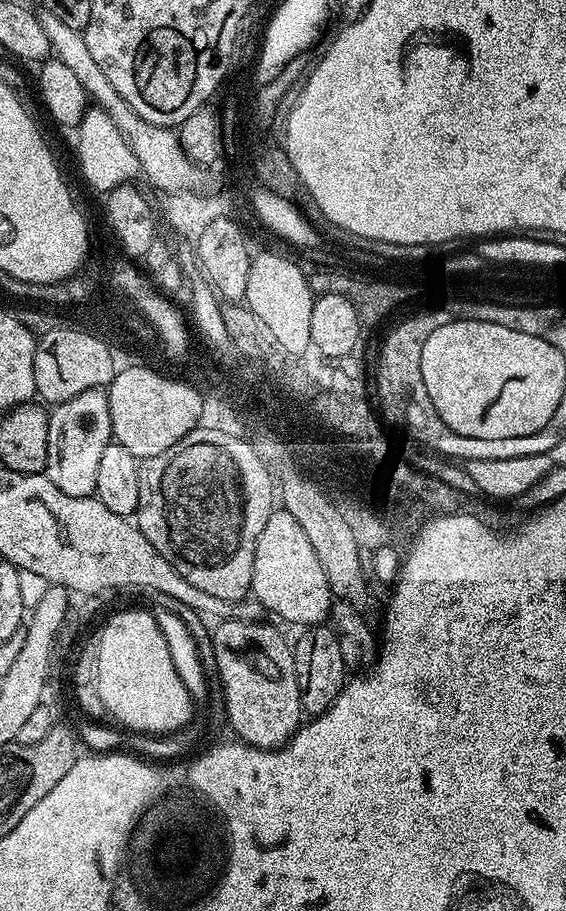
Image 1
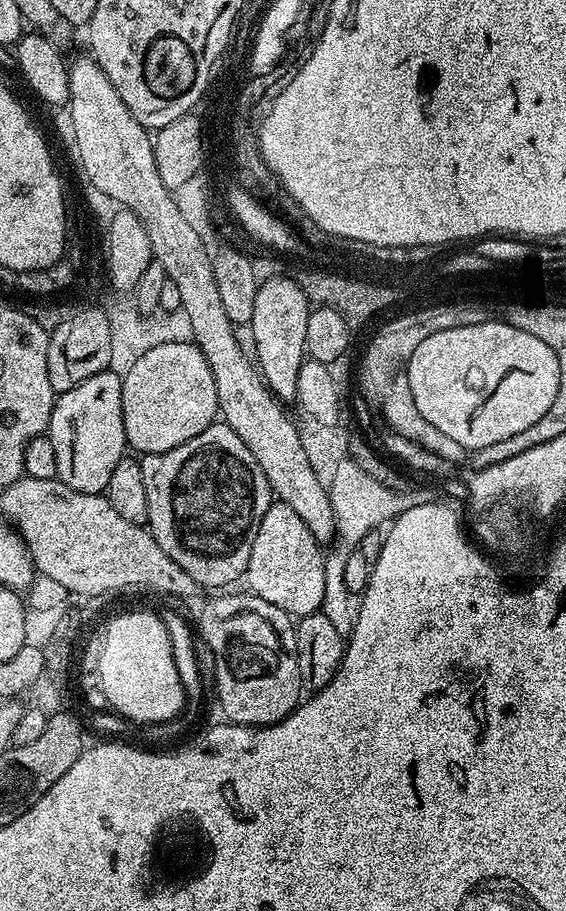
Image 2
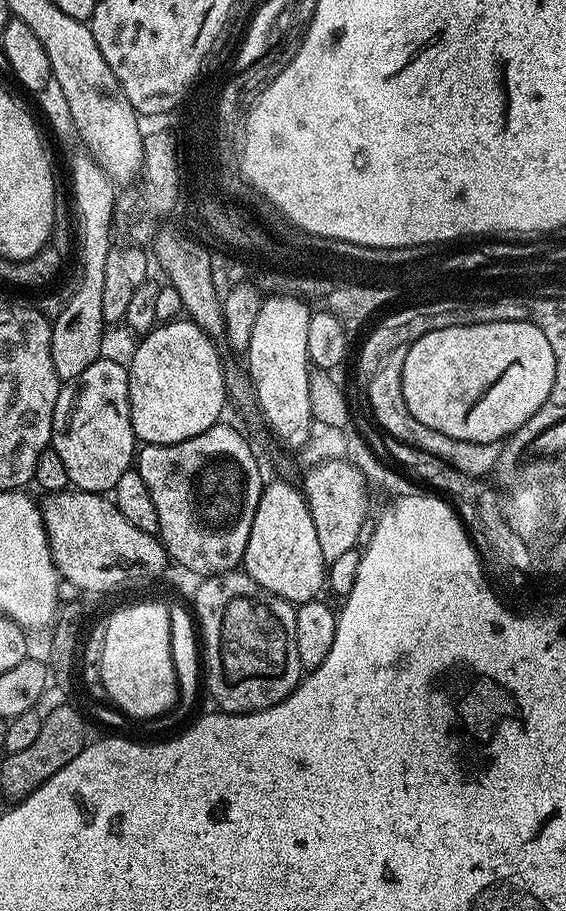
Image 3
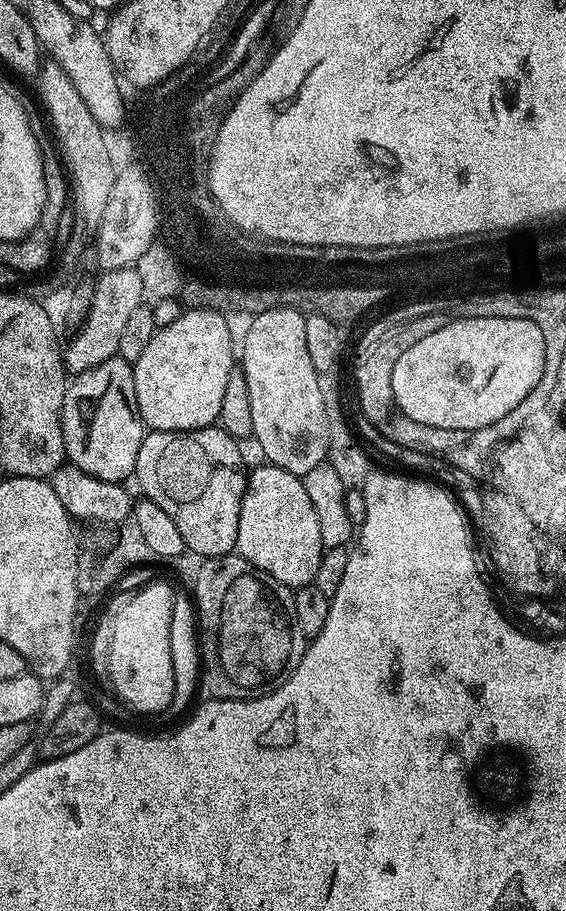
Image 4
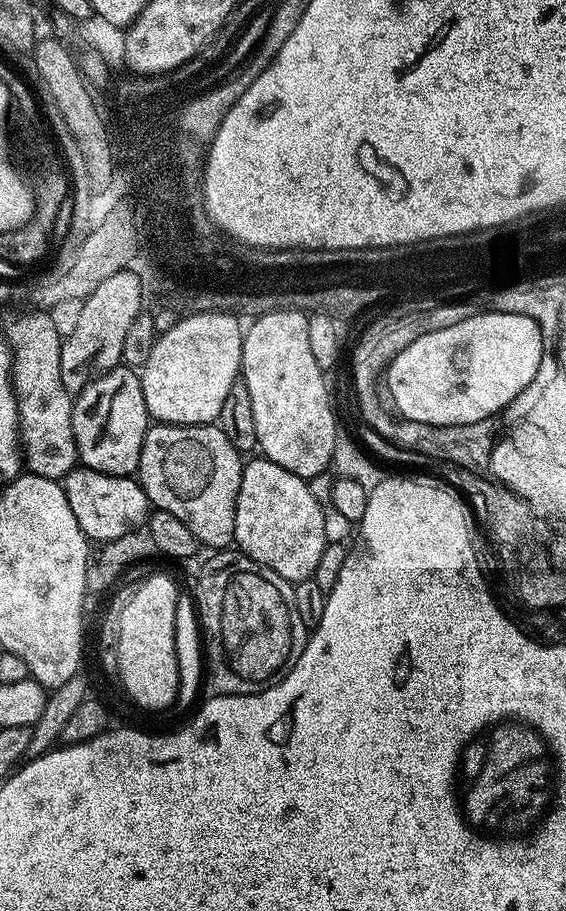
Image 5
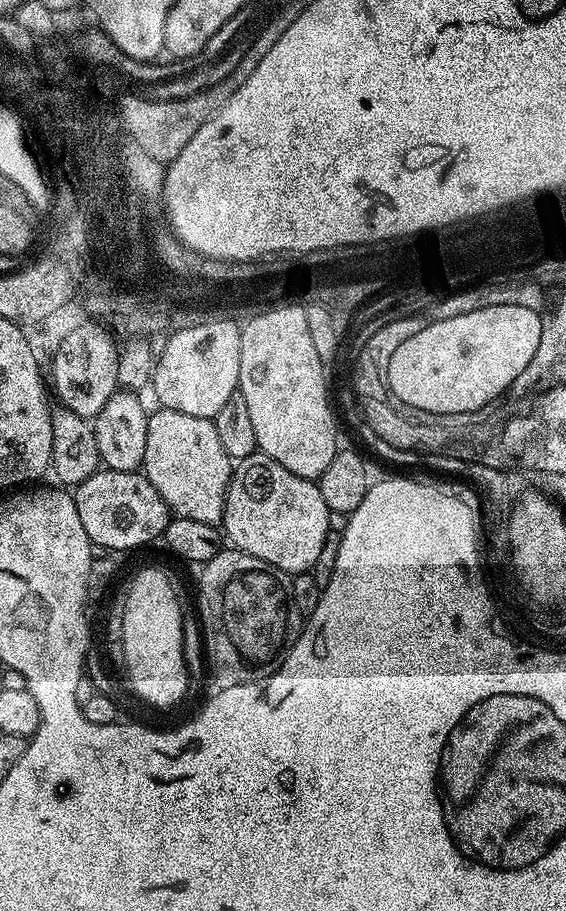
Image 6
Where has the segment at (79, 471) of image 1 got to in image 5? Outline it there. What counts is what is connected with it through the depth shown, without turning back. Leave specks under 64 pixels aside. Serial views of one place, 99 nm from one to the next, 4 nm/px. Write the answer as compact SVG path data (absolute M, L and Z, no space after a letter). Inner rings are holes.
M117 366L93 380L83 392L75 397L72 406L72 429L76 438L78 460L83 467L93 468L95 472L111 476L131 477L139 469L142 442L150 427L150 417L146 398L142 394L140 377L132 368Z

